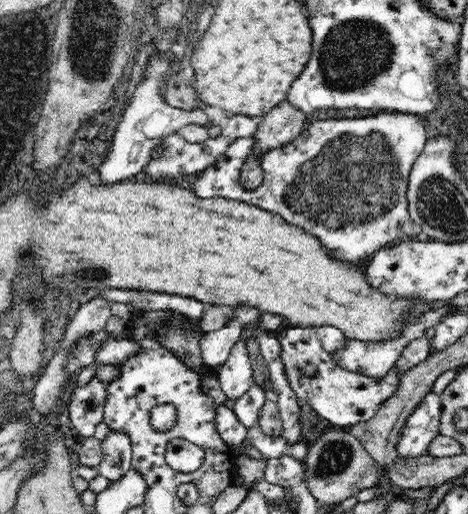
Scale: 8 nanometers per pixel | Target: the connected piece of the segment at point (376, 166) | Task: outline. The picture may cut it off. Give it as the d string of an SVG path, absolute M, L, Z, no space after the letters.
M380 113L362 119L324 119L321 116L292 143L258 155L264 173L262 183L254 190L245 188L239 182L240 168L254 149L252 138L233 142L210 167L193 178L189 187L201 199L242 201L280 215L290 223L306 227L306 231L318 235L318 239L326 239L326 243L330 243L338 255L346 255L346 259L352 259L352 263L366 262L384 245L405 238L401 225L410 219L406 197L407 179L411 165L424 145L426 131L422 131L422 127L418 127L418 119L410 119L410 115Z

